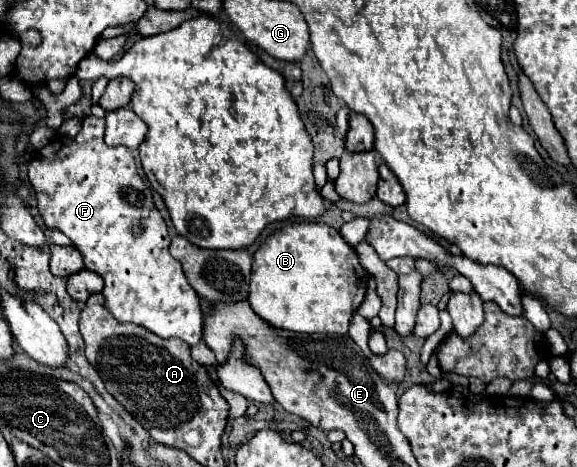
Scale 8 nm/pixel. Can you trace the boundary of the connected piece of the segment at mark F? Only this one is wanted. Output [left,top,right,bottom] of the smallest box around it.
[28,115,202,345]

